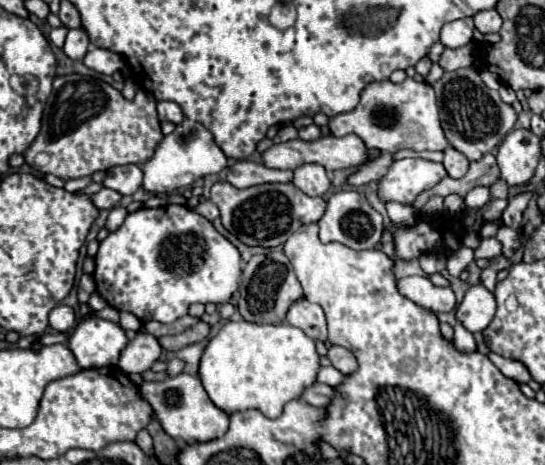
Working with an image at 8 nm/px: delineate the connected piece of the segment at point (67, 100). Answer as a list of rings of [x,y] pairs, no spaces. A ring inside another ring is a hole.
[[[81,74],[57,76],[53,92],[45,104],[43,126],[39,138],[25,154],[25,162],[35,166],[35,156],[47,152],[51,162],[41,172],[55,174],[63,180],[91,176],[97,170],[109,170],[119,164],[143,164],[151,158],[157,142],[163,138],[155,110],[155,98],[139,90],[133,102],[127,102],[121,92],[101,80],[91,80]]]

